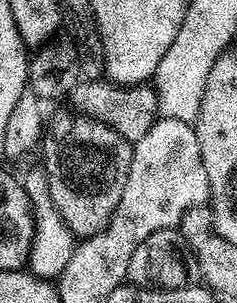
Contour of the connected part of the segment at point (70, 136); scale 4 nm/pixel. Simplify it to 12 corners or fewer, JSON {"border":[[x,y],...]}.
{"border":[[78,117],[43,169],[78,239],[108,226],[133,143]]}

